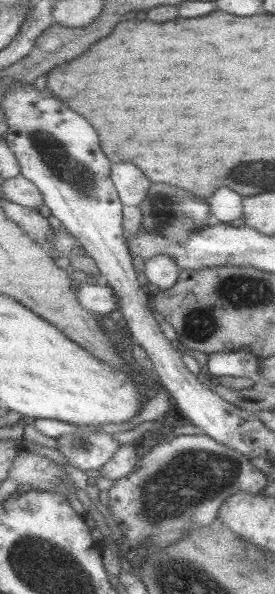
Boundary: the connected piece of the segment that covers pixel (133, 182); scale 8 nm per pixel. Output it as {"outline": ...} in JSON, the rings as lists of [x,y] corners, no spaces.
{"outline":[[[118,163],[118,165],[114,165],[111,175],[125,206],[140,206],[146,199],[150,187],[152,187],[152,181],[134,163]]]}

